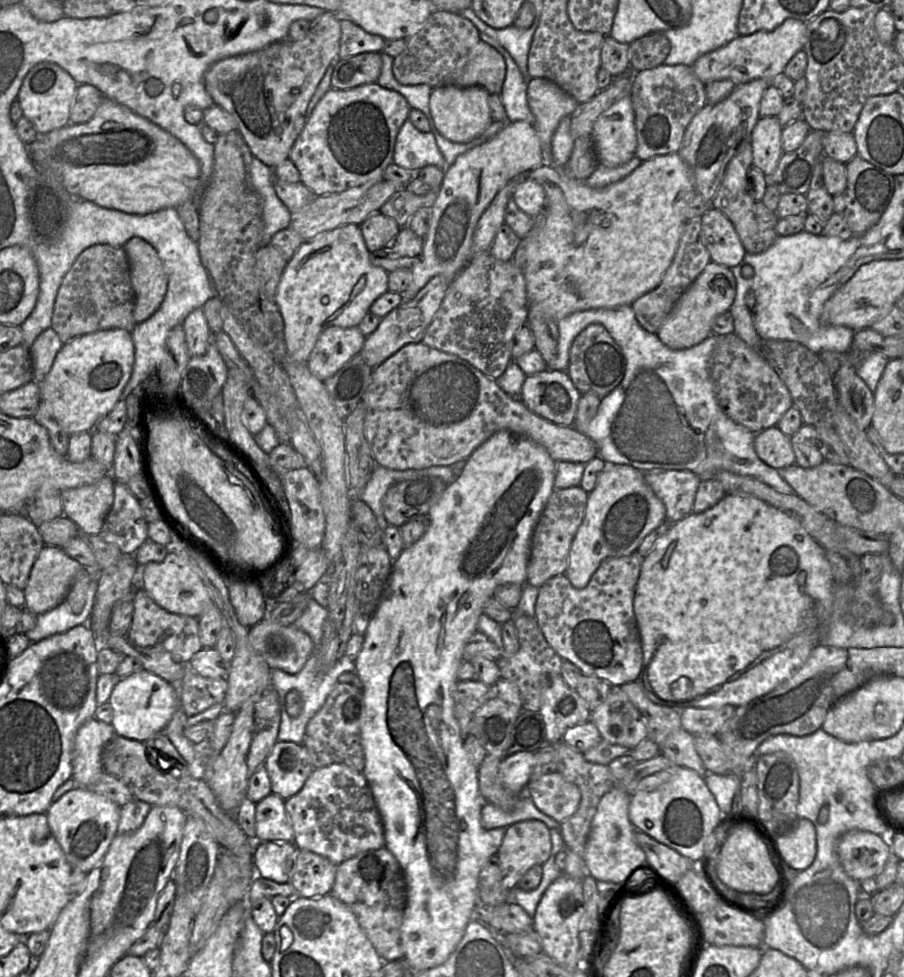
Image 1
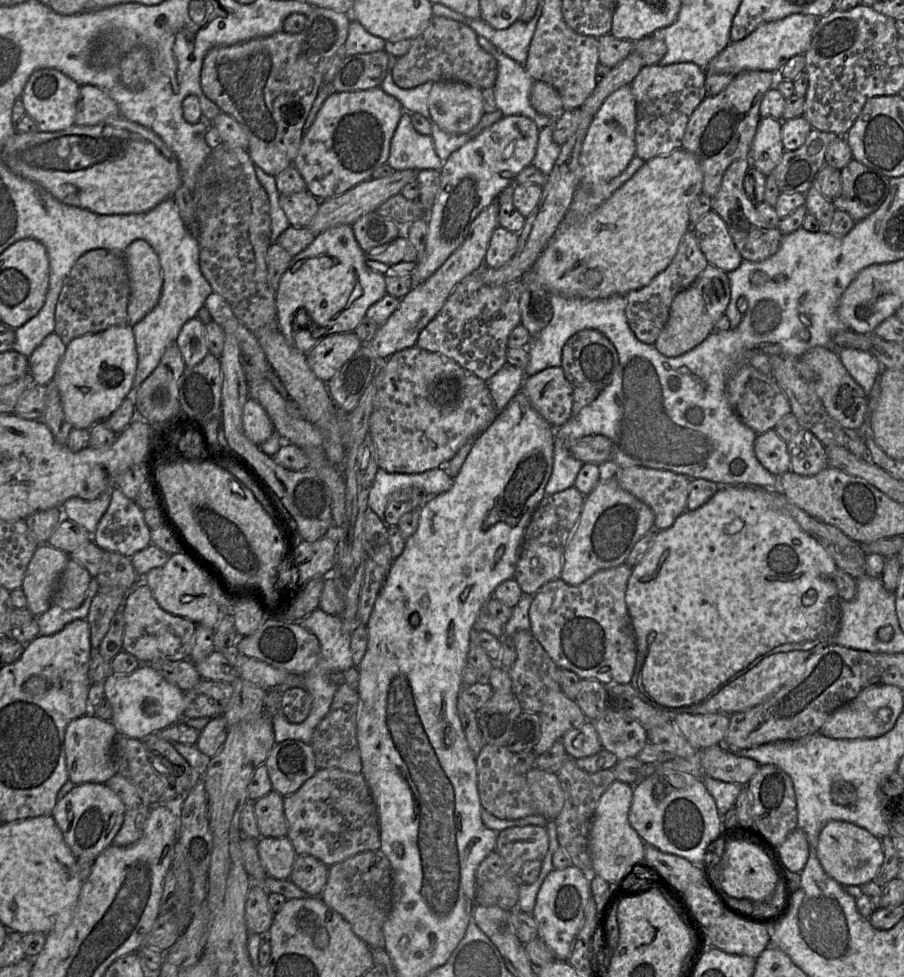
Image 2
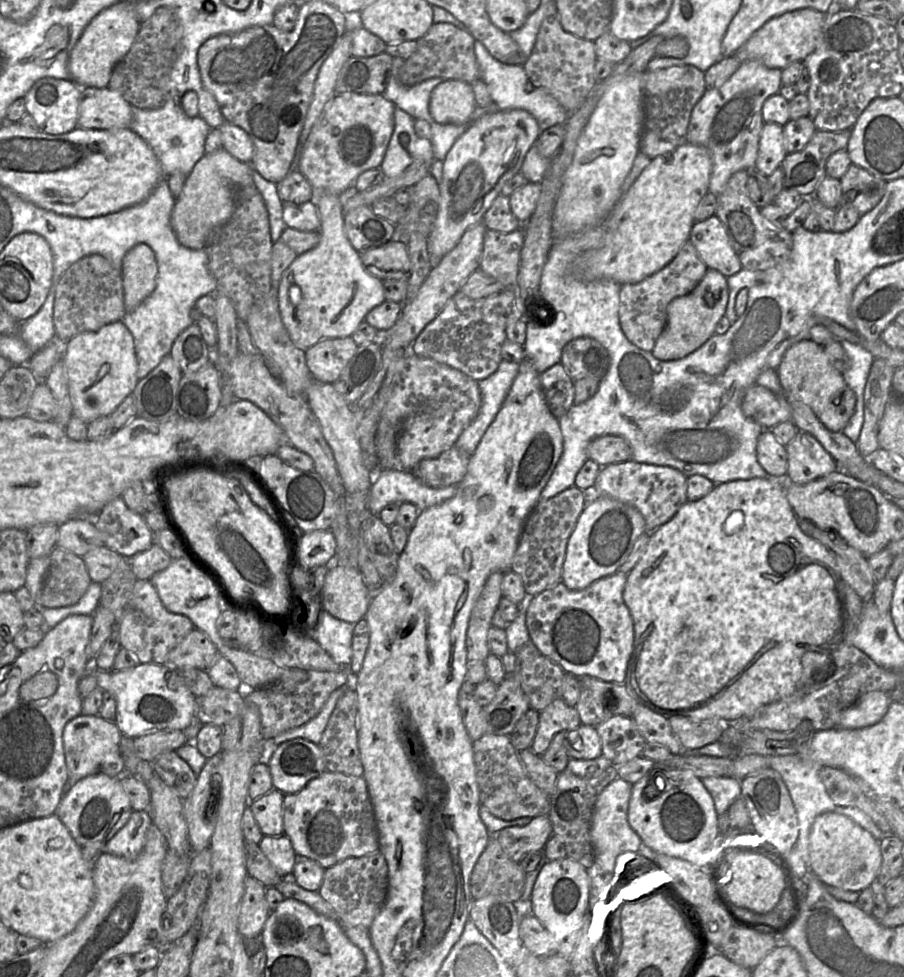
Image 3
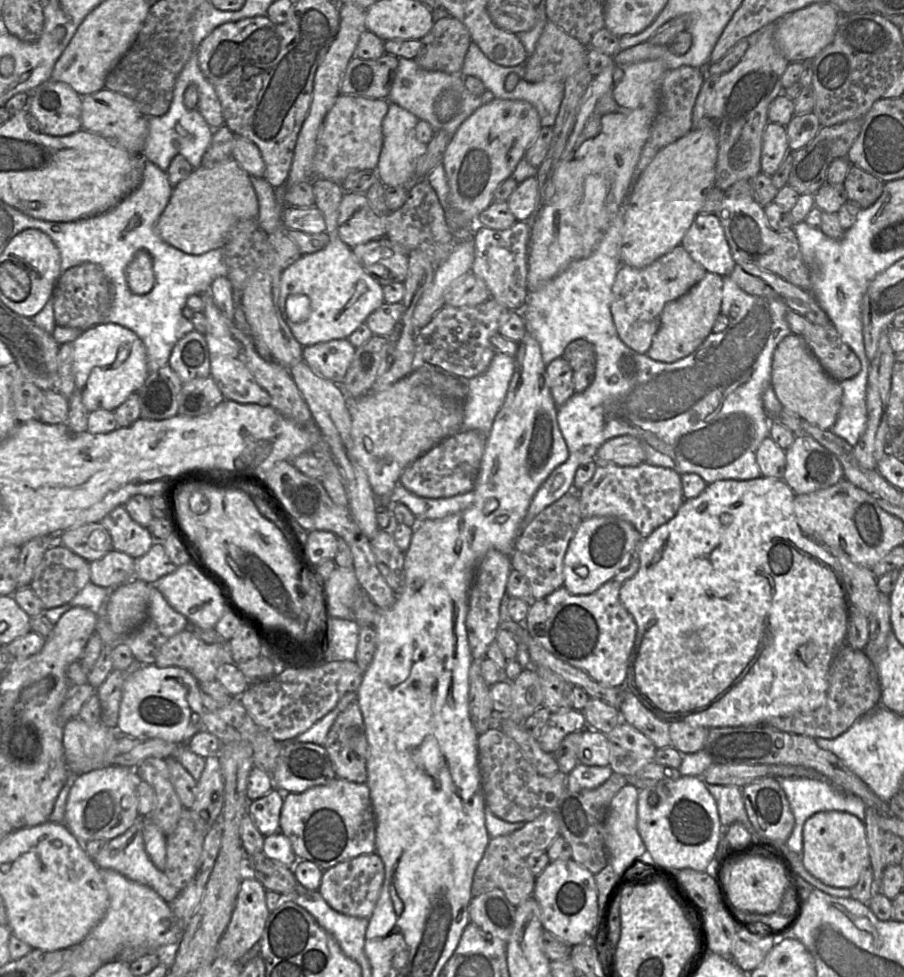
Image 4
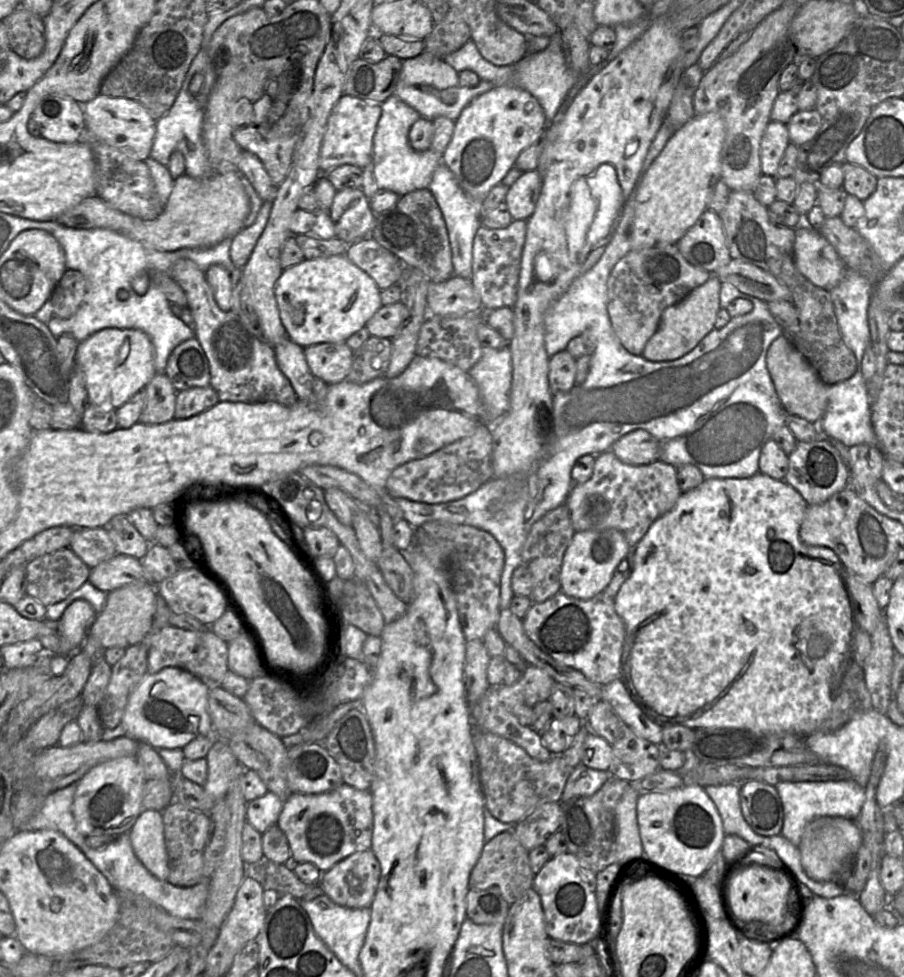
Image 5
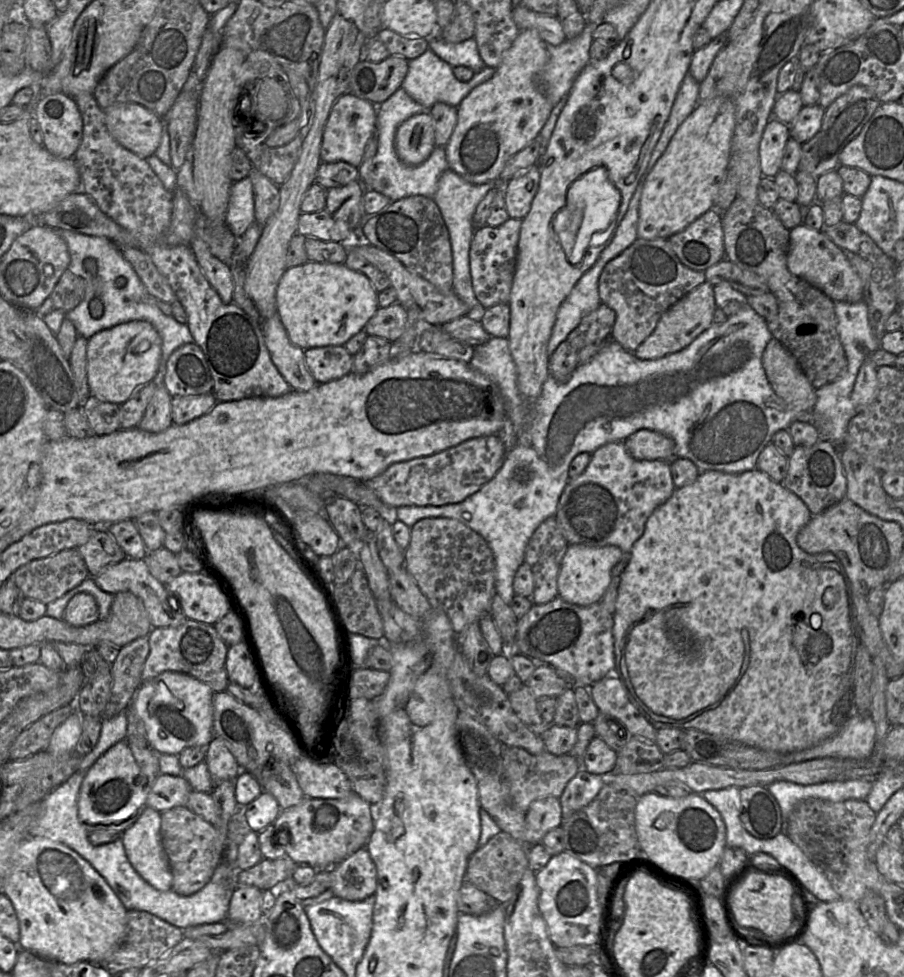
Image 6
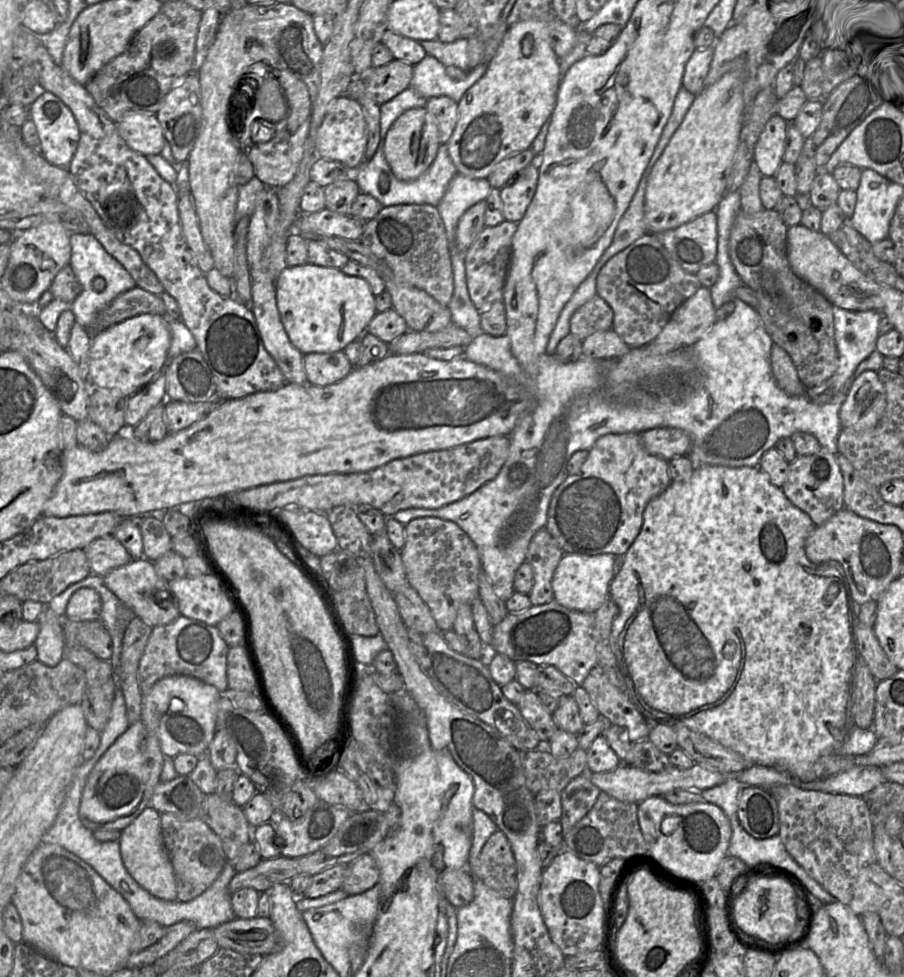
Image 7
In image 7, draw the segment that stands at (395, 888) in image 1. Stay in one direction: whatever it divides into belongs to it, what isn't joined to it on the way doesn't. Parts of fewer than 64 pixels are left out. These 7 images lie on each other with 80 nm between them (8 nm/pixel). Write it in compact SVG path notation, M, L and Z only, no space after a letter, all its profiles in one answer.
M370 853L360 855L350 864L340 864L340 865L348 865L348 869L346 871L346 877L341 887L341 890L346 892L348 896L362 894L368 891L369 889L373 888L376 885L376 883L379 881L380 871L375 859Z

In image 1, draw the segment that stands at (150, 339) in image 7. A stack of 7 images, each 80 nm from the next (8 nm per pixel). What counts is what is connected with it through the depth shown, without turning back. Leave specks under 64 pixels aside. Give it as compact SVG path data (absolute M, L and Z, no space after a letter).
M114 328L78 336L62 346L50 372L38 383L40 401L49 403L55 419L69 435L97 431L97 423L120 400L134 358L132 334L127 330Z

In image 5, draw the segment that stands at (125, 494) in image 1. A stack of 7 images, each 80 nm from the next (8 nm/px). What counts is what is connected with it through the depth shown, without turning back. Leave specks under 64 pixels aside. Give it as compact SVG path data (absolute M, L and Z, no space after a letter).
M127 514L114 516L103 528L114 543L117 554L131 556L137 560L146 555L150 543L130 523Z

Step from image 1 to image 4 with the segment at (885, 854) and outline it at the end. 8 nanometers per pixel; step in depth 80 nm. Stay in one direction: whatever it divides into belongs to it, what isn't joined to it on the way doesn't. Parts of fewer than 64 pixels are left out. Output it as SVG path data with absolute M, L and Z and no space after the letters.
M823 811L811 816L803 827L801 860L805 869L826 885L853 888L864 869L870 867L863 821L841 811Z

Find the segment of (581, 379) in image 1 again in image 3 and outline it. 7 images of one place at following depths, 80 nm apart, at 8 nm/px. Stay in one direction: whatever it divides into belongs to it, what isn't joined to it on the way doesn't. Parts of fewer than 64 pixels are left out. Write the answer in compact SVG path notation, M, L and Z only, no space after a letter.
M578 337L564 345L560 363L573 381L586 377L600 381L609 369L610 357L597 340Z

